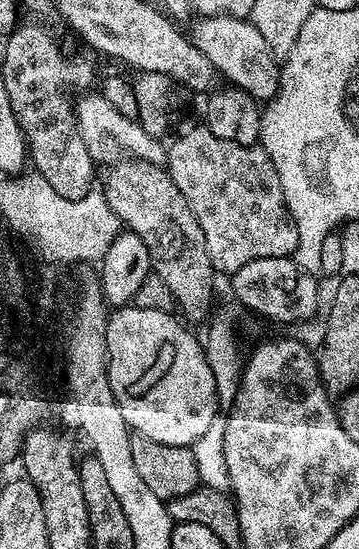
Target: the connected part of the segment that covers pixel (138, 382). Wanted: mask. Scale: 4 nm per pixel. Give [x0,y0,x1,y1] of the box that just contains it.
[106,305,218,448]

